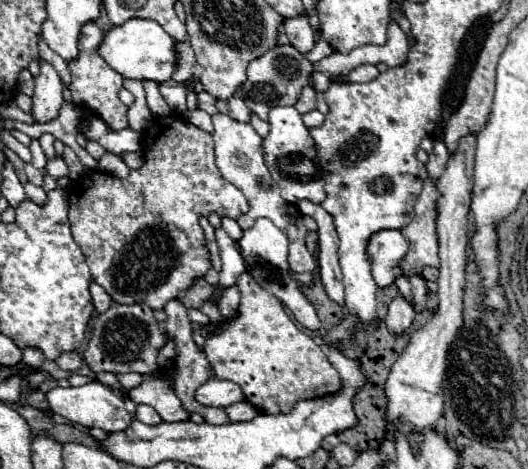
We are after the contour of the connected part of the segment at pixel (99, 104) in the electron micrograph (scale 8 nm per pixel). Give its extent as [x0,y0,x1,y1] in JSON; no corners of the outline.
[68,22,128,130]

